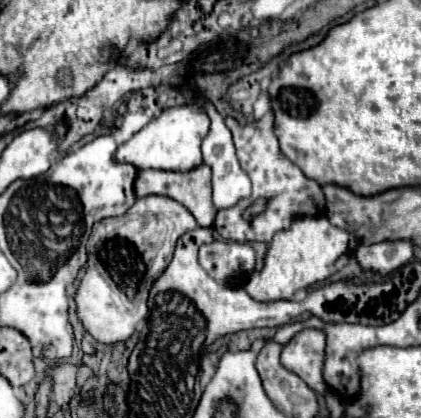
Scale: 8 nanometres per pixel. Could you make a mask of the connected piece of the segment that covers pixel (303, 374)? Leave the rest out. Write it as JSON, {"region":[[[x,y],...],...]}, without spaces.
{"region":[[[304,329],[292,337],[282,351],[282,365],[294,371],[308,387],[326,393],[322,367],[326,361],[326,333],[318,329]]]}

